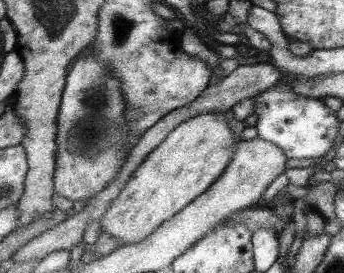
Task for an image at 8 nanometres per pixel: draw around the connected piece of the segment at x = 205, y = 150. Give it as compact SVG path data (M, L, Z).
M202 113L179 123L134 170L118 199L100 219L101 229L124 244L139 243L204 194L222 177L240 141L230 130L225 114Z

